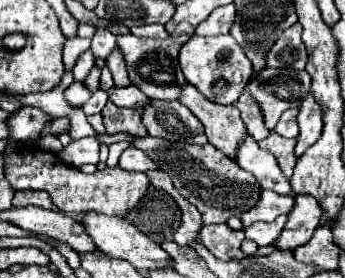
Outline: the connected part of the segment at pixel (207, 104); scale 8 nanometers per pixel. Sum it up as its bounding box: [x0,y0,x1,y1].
[181,83,245,159]

